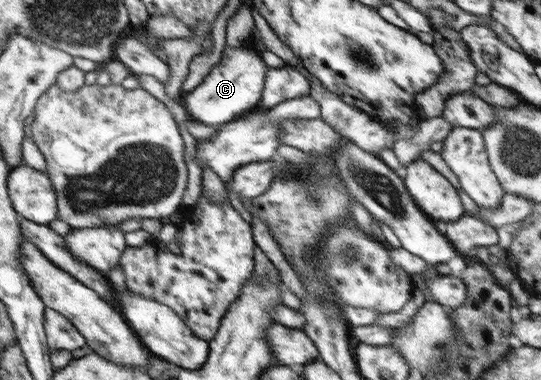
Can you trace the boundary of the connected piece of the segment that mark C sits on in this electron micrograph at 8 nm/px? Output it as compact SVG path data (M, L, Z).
M251 42L239 48L233 48L233 45L227 43L222 59L193 91L186 94L184 108L189 118L210 126L226 124L258 108L265 89L266 75L270 70L260 53L261 50Z

